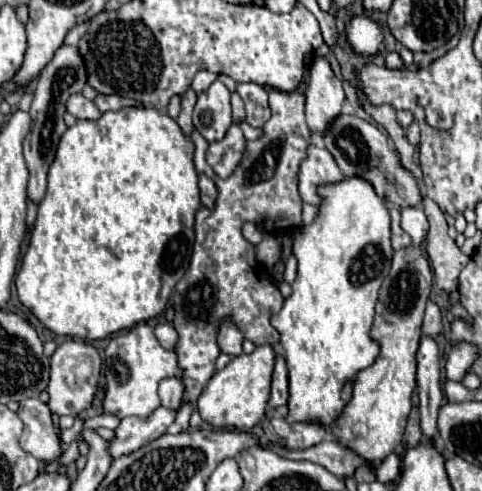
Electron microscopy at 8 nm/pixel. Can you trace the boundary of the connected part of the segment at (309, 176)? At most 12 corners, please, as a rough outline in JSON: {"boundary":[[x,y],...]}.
{"boundary":[[306,149],[298,189],[304,203],[320,205],[320,183],[344,179],[334,157]]}

